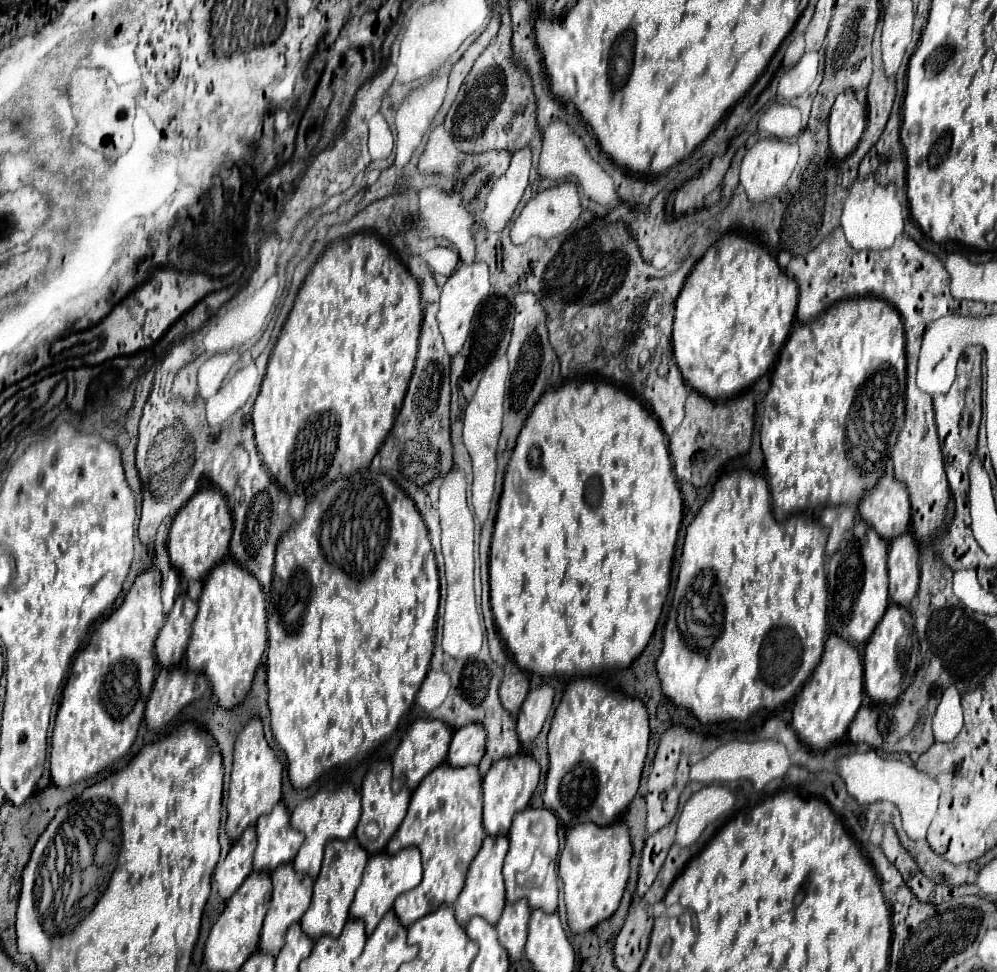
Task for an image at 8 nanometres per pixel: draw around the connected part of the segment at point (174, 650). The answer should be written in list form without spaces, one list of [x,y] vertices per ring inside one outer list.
[[[181,594],[175,600],[175,606],[169,612],[167,622],[161,628],[155,642],[155,656],[159,666],[171,668],[181,662],[187,642],[191,638],[195,614],[197,614],[197,602],[191,600],[187,594]]]

